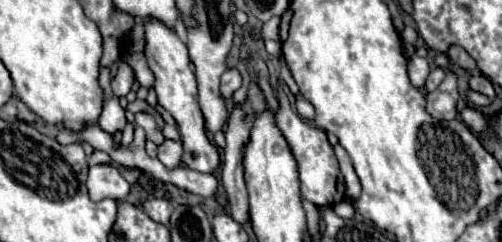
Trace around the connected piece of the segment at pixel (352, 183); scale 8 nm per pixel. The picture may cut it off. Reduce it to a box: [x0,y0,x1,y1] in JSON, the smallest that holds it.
[335,145,361,201]

